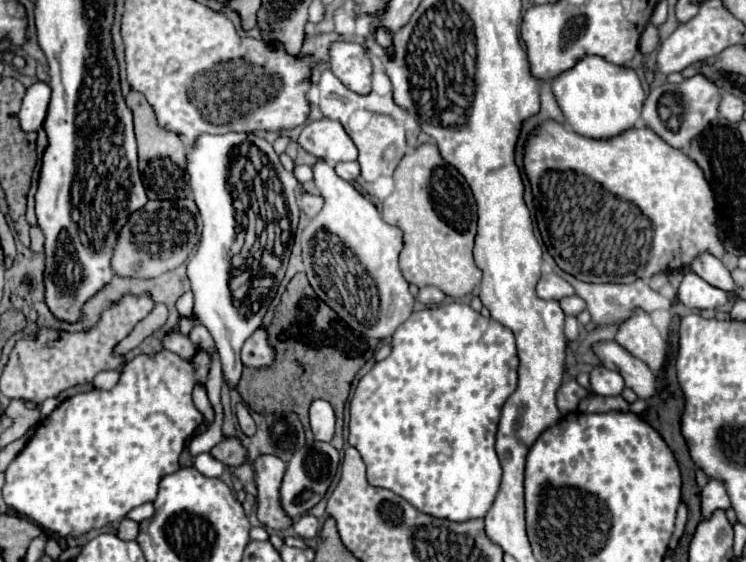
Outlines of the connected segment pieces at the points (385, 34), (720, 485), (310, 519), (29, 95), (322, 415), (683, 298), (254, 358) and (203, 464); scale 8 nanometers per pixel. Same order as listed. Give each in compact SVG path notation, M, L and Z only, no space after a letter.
M376 26L374 30L374 40L386 50L386 54L392 58L392 32L384 30L384 26Z
M708 480L708 484L702 488L702 516L710 516L716 508L726 510L728 506L730 506L730 498L724 482Z
M304 514L296 524L294 524L294 532L300 536L300 538L314 538L318 534L318 518L312 516L312 514Z
M34 82L28 88L22 108L18 112L18 120L24 132L34 132L42 126L44 116L46 116L46 108L48 108L48 100L50 100L50 86L44 82Z
M314 400L310 406L310 428L314 440L330 442L334 436L334 410L326 400Z
M688 270L684 274L684 280L678 288L678 300L688 306L690 310L702 310L702 308L718 308L728 302L728 294L710 286L704 282L698 274Z
M258 328L244 346L244 354L246 354L246 366L252 368L264 368L264 366L272 366L274 358L276 358L276 350L272 348L272 344L268 342L268 330L266 328Z
M204 452L204 454L198 454L194 458L194 466L196 470L200 470L204 476L220 476L224 472L224 464L220 460L214 460L210 452Z

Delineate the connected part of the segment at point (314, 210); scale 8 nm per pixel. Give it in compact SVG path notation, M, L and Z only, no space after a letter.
M302 194L302 198L300 198L300 206L302 206L302 210L306 212L308 218L314 218L314 216L322 210L322 206L324 206L324 198L314 196L314 194Z

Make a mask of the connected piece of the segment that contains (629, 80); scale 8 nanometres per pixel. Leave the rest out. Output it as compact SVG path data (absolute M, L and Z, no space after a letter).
M584 56L572 70L552 80L552 90L566 122L576 130L576 134L588 134L588 138L614 138L620 130L640 124L646 94L638 74L630 68L614 66L600 56Z

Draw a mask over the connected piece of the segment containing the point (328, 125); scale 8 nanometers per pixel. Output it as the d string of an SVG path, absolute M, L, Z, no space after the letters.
M316 120L304 126L298 144L316 158L324 158L328 164L348 162L358 158L354 142L348 138L346 130L336 120Z

